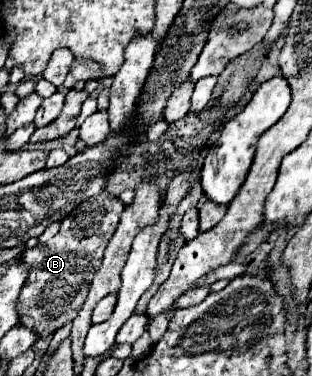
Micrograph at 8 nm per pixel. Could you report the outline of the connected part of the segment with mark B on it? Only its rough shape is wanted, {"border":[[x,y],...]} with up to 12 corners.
{"border":[[102,192],[26,250],[20,326],[48,338],[88,296],[124,204]]}

